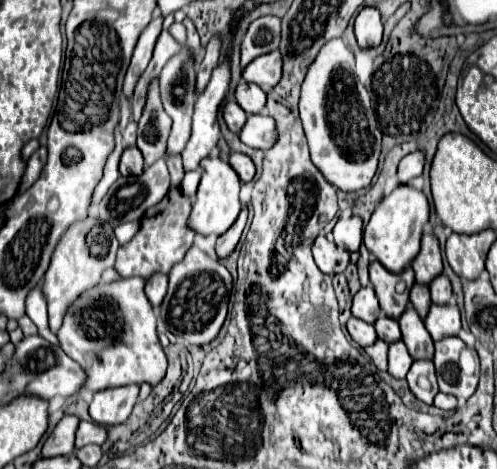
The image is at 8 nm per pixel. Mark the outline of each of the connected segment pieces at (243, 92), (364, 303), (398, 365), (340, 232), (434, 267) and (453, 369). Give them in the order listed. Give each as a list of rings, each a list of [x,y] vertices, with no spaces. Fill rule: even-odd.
[[[240,82],[236,86],[236,102],[238,106],[246,112],[246,114],[258,114],[264,110],[264,104],[266,104],[266,94],[260,90],[260,86],[256,84],[246,84],[246,82]]]
[[[372,286],[360,288],[354,294],[354,300],[352,300],[352,316],[360,318],[360,320],[364,320],[368,324],[374,324],[378,314],[380,314],[380,306],[378,306],[374,288]]]
[[[402,340],[392,342],[390,352],[388,352],[388,372],[394,378],[404,378],[410,364],[412,364],[412,358],[410,358],[410,354],[406,350],[406,344],[402,344]]]
[[[340,218],[334,226],[334,242],[338,248],[344,248],[348,252],[356,252],[362,244],[362,218]]]
[[[434,234],[422,236],[422,248],[412,262],[412,268],[414,268],[414,276],[418,284],[430,284],[430,280],[442,272],[440,244]]]
[[[446,336],[434,342],[432,362],[444,394],[452,394],[458,400],[470,398],[480,376],[480,362],[474,348],[466,346],[458,336]]]

